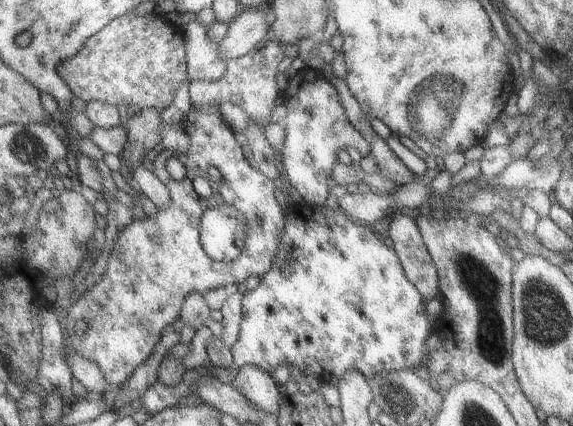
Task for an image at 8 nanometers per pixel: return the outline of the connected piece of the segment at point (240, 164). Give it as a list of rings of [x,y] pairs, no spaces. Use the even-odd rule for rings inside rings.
[[[208,105],[208,106],[190,106],[188,111],[183,115],[183,120],[180,124],[183,126],[185,130],[187,139],[189,140],[189,148],[185,153],[180,153],[178,155],[178,160],[184,164],[185,173],[184,178],[180,178],[180,180],[176,180],[173,178],[168,178],[168,172],[164,170],[164,162],[166,162],[166,157],[156,157],[152,161],[154,168],[152,168],[152,172],[162,181],[162,184],[166,186],[169,192],[170,204],[165,206],[164,208],[157,208],[156,216],[152,216],[152,218],[148,218],[144,216],[144,218],[139,220],[133,220],[131,224],[126,226],[122,232],[118,233],[117,237],[113,240],[112,250],[108,254],[108,259],[106,262],[106,270],[104,273],[100,275],[100,280],[95,282],[91,287],[88,287],[84,293],[80,294],[78,298],[72,303],[72,306],[65,312],[64,318],[62,318],[62,328],[63,333],[67,336],[67,342],[69,346],[74,349],[82,358],[90,359],[98,368],[100,369],[102,378],[106,384],[114,384],[114,386],[120,386],[132,374],[132,370],[138,366],[138,364],[142,364],[148,355],[152,353],[154,345],[157,340],[163,338],[160,335],[160,332],[166,328],[166,326],[171,325],[172,322],[179,319],[179,310],[181,309],[182,301],[188,296],[189,292],[197,292],[201,295],[203,292],[209,291],[210,289],[221,287],[224,285],[237,285],[240,282],[243,282],[247,276],[250,274],[257,275],[261,277],[272,264],[272,259],[276,256],[277,252],[277,242],[279,239],[279,234],[281,233],[283,224],[284,224],[284,216],[280,207],[276,203],[276,199],[274,199],[273,188],[276,184],[275,181],[271,181],[267,176],[264,176],[260,171],[257,171],[255,168],[250,167],[244,156],[240,151],[240,145],[235,141],[235,136],[233,135],[231,128],[223,122],[222,117],[220,116],[219,110],[217,109],[218,105]],[[210,166],[214,166],[217,168],[221,174],[222,178],[218,180],[218,182],[212,182],[206,174],[206,170],[210,168]],[[195,176],[201,176],[202,178],[208,180],[209,186],[211,188],[211,194],[208,198],[202,198],[196,195],[196,192],[192,189],[192,179]],[[219,204],[229,204],[234,210],[238,211],[240,215],[243,216],[245,220],[245,239],[242,245],[240,252],[231,260],[231,261],[213,261],[210,260],[205,255],[205,252],[201,249],[199,243],[199,220],[202,216],[202,213],[213,206]]]

